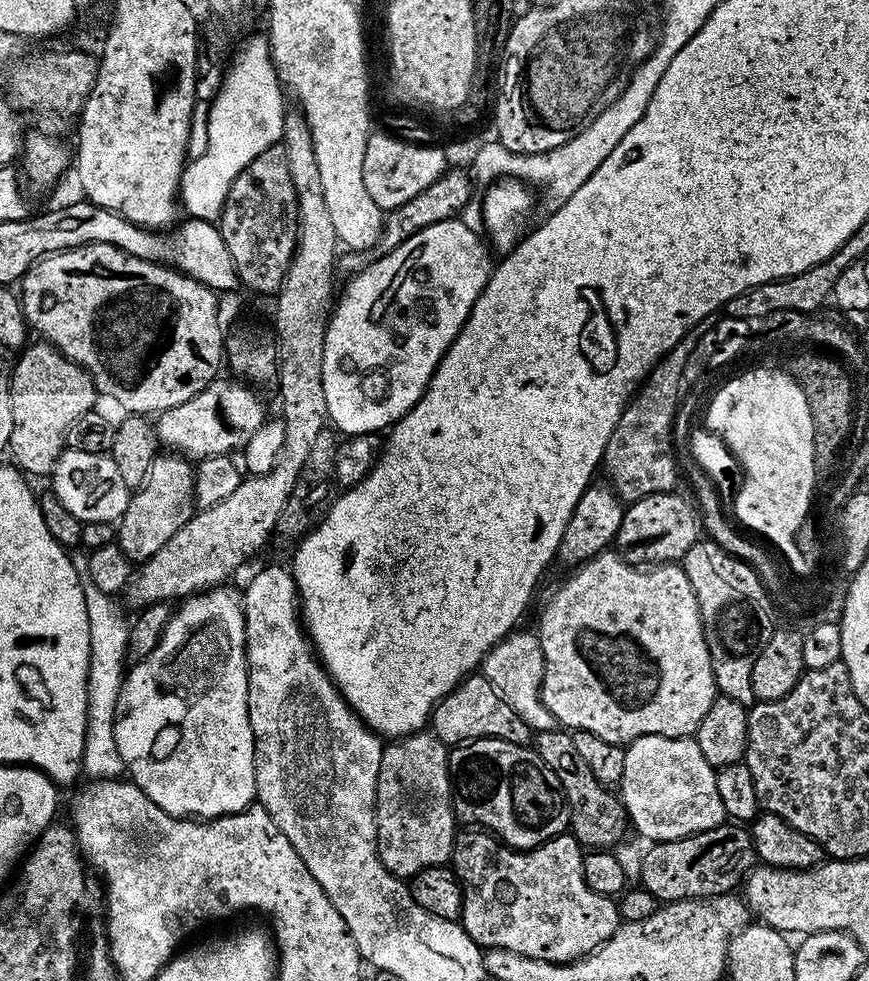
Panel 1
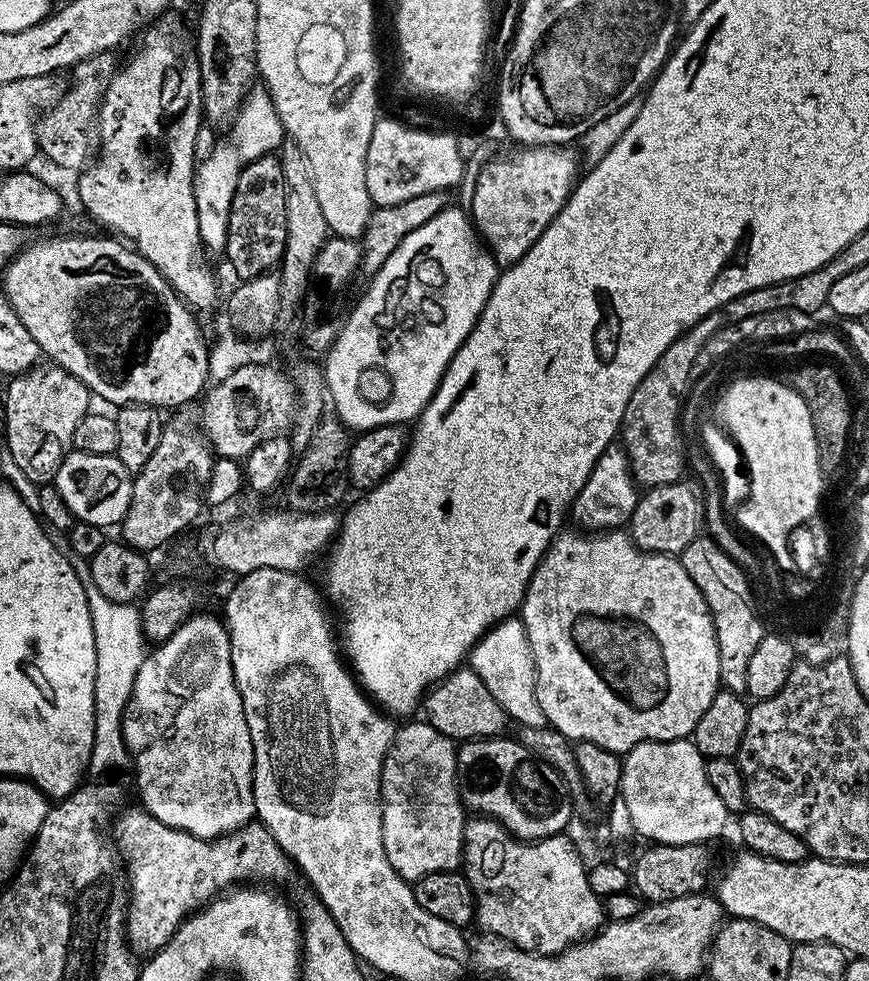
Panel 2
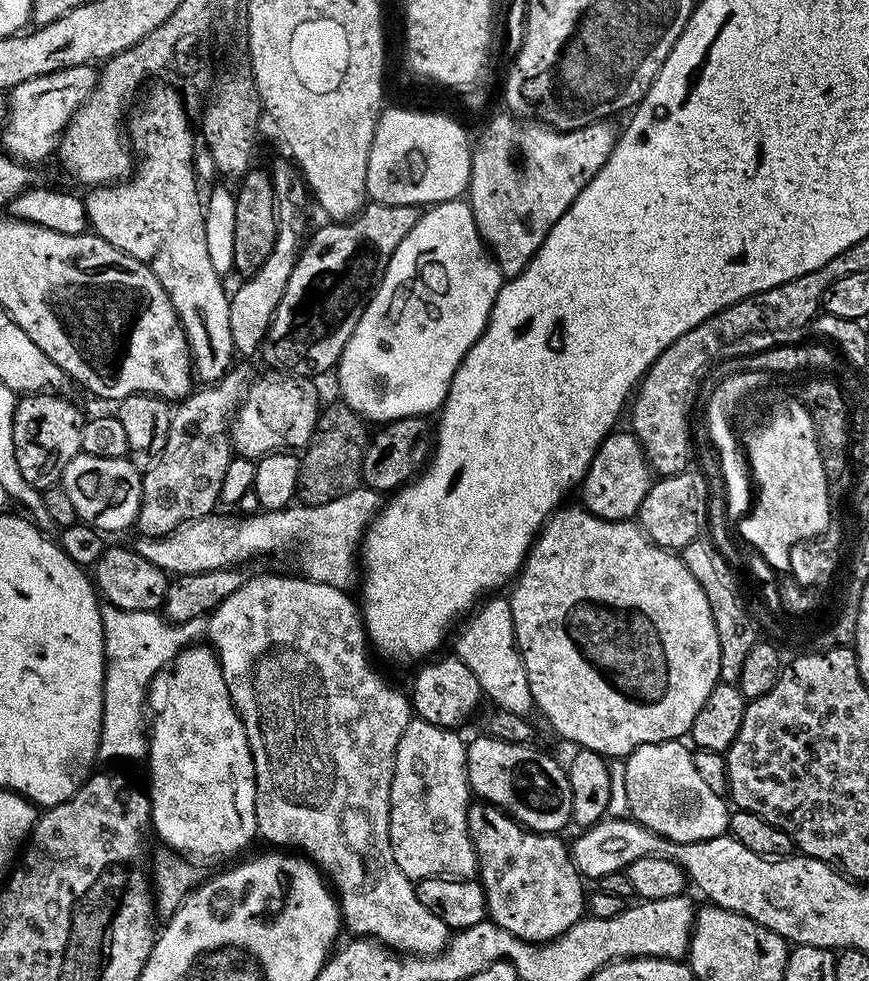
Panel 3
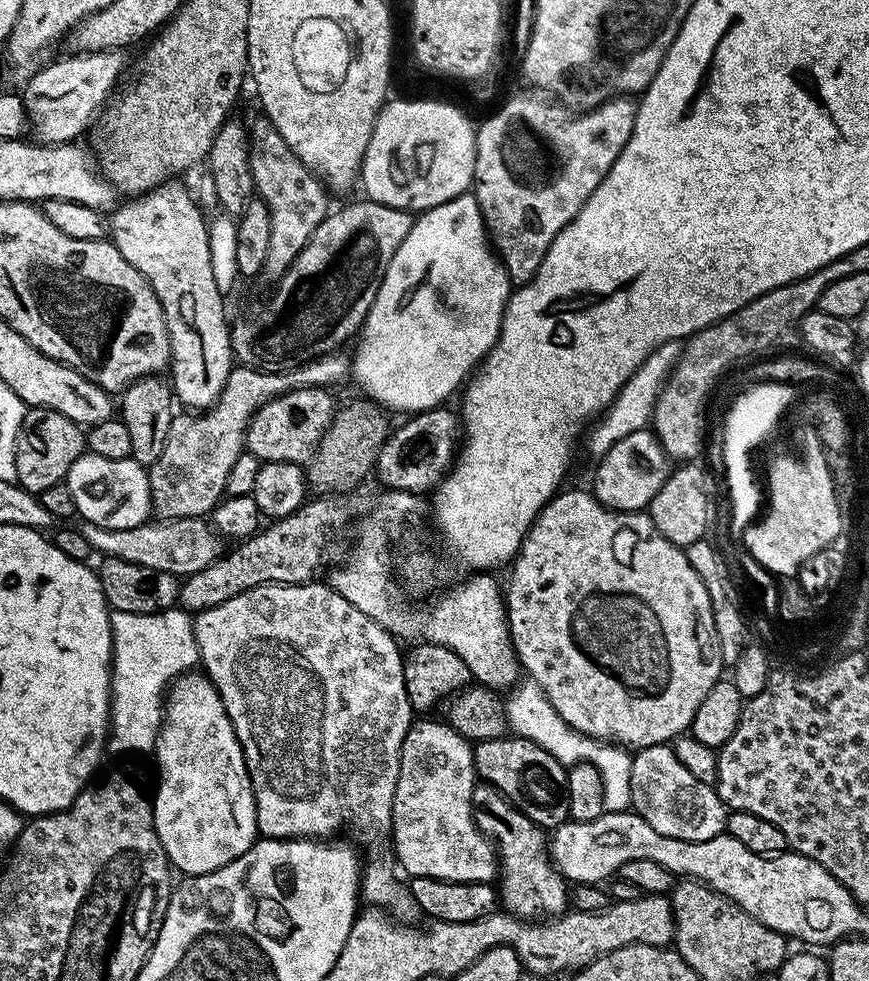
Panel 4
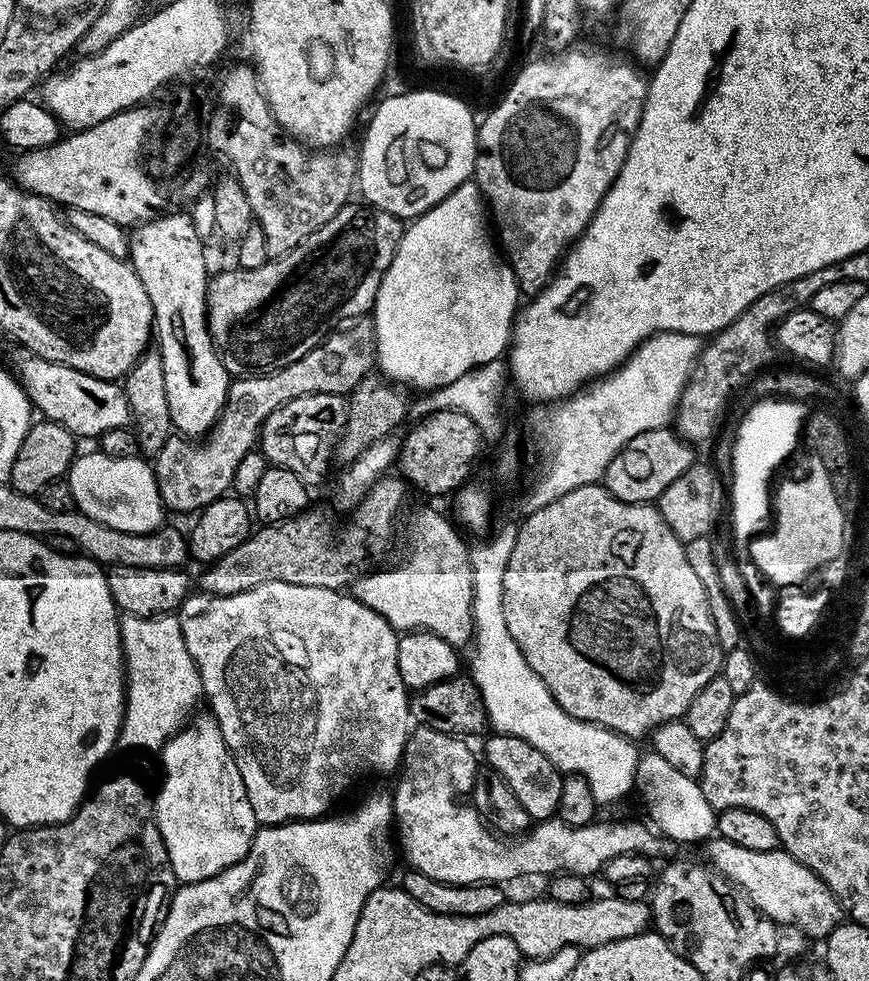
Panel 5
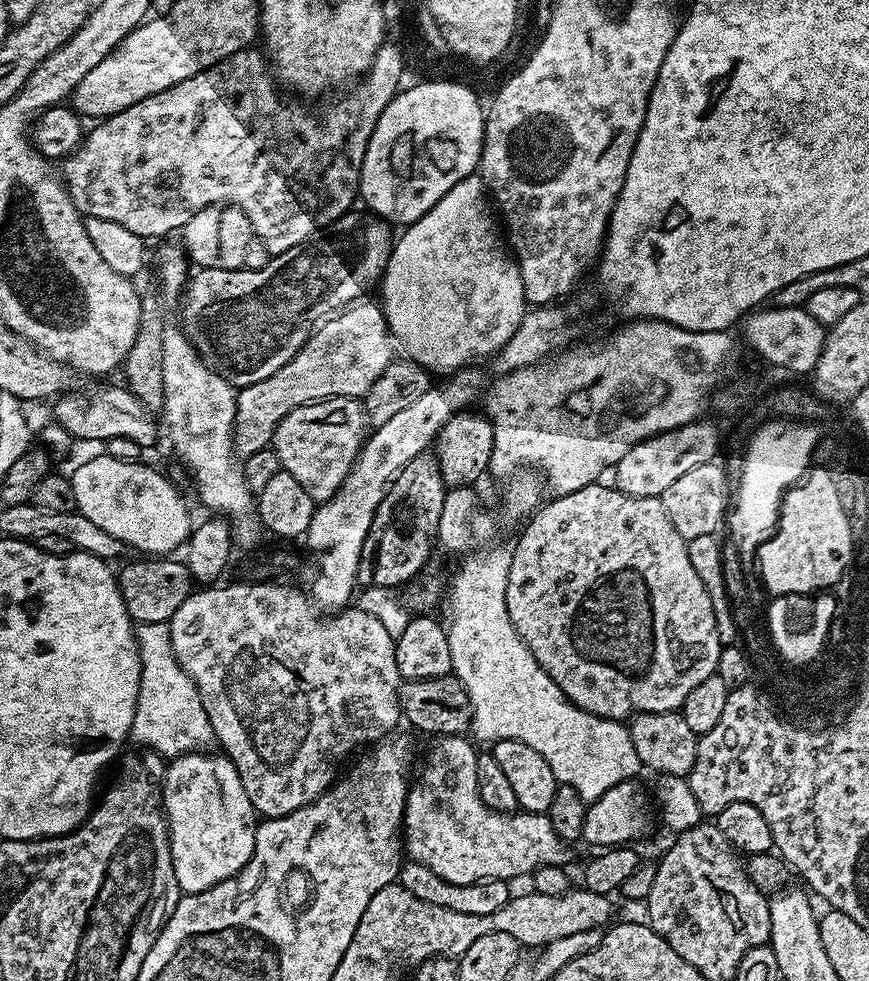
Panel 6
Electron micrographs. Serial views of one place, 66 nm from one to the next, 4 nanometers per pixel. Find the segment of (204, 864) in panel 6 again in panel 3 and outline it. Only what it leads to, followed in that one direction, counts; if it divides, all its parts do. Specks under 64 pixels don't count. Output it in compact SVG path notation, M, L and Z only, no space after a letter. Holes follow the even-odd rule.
M196 647L183 648L172 663L155 676L148 688L146 708L151 716L146 765L148 776L152 779L151 827L154 832L156 828L169 849L200 861L232 856L242 851L251 842L252 836L257 835L256 775L250 742L246 738L242 718L236 713L230 692L226 690L220 659L211 647Z

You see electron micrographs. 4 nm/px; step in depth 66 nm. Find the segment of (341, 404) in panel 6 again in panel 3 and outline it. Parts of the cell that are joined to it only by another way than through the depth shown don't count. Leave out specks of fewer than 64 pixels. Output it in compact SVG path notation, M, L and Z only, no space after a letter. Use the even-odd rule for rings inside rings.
M283 374L267 375L249 383L230 421L233 453L253 462L268 452L307 448L316 432L316 423L322 411L322 399L316 389L315 379Z

